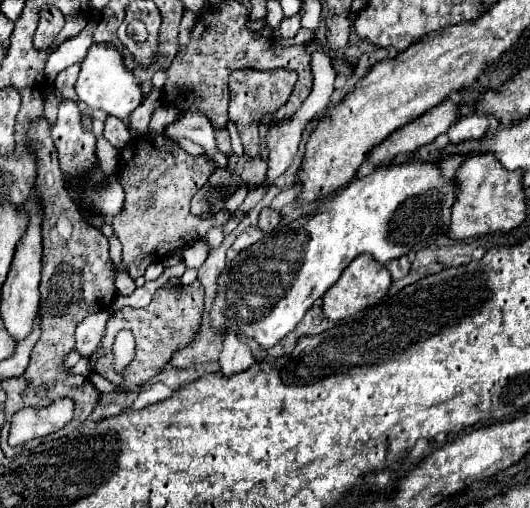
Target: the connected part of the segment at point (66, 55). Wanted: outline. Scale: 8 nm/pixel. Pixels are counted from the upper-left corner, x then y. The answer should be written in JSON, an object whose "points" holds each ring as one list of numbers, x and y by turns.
{"points":[[87,24,87,28,75,36,69,38,65,42,59,44,59,48,55,52,51,52,47,64,45,64,45,76,49,82,55,80,55,76,65,70,71,64,79,64,79,60,83,60,83,56,87,54,87,48,93,44,93,32,95,32,95,24]]}

